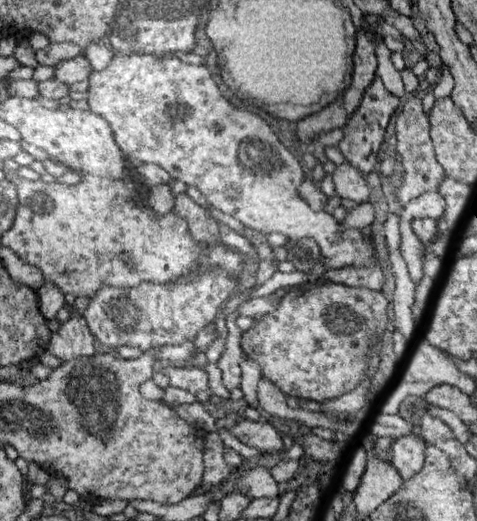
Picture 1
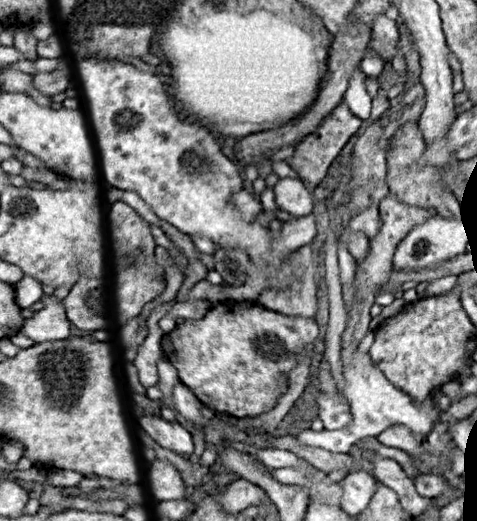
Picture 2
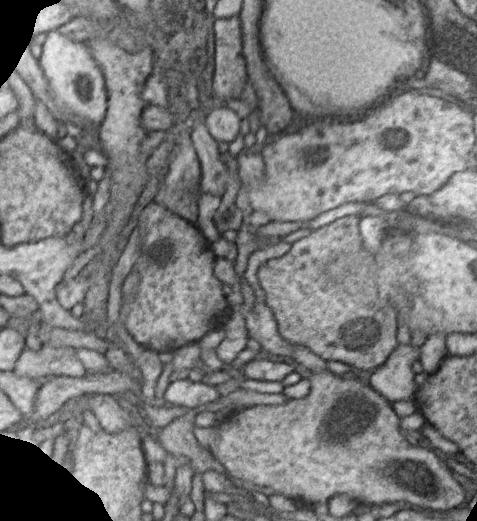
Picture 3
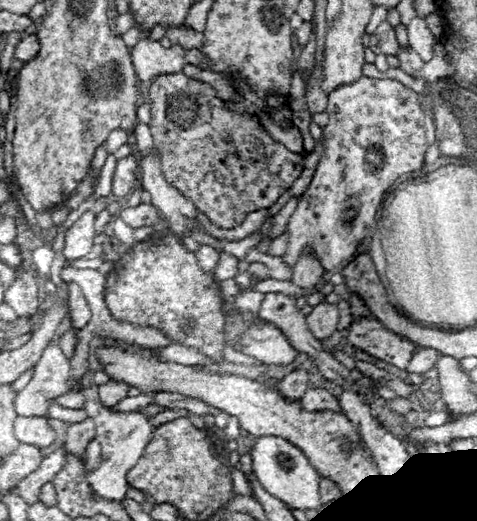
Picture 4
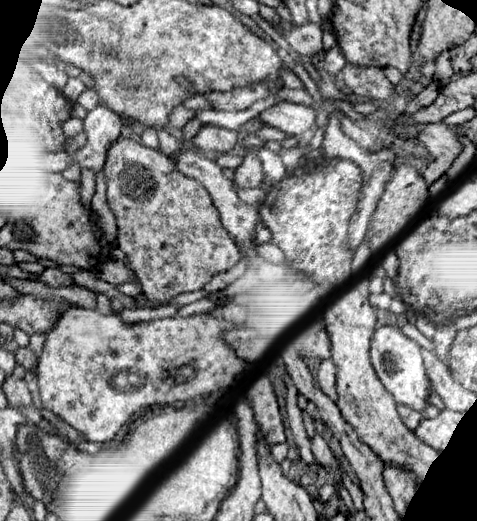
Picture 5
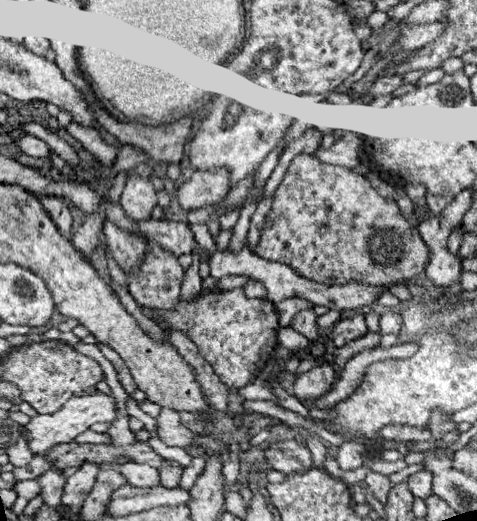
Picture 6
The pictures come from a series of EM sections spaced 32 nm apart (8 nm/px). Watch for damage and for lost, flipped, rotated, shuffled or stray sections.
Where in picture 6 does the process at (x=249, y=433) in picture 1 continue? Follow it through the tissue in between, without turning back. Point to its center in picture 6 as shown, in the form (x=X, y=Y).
(x=315, y=384)

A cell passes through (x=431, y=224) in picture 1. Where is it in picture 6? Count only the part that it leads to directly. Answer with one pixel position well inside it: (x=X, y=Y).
(x=87, y=239)

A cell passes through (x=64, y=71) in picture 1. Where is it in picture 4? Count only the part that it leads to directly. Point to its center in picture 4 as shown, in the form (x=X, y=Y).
(x=409, y=61)

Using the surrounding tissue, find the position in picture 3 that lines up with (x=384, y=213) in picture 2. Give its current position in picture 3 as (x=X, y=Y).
(x=141, y=74)

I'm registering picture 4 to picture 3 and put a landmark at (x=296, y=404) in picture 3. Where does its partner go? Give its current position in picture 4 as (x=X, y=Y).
(x=100, y=136)

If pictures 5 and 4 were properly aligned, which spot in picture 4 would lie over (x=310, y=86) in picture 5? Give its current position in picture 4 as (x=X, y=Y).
(x=46, y=244)

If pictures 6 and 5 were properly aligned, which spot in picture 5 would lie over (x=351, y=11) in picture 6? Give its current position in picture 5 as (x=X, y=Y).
(x=33, y=362)

